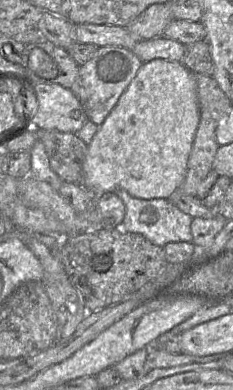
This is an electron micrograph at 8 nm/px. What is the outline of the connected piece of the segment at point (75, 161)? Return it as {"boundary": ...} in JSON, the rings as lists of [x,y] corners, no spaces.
{"boundary":[[[37,129],[52,170],[62,181],[82,186],[82,167],[88,146],[73,133]]]}

